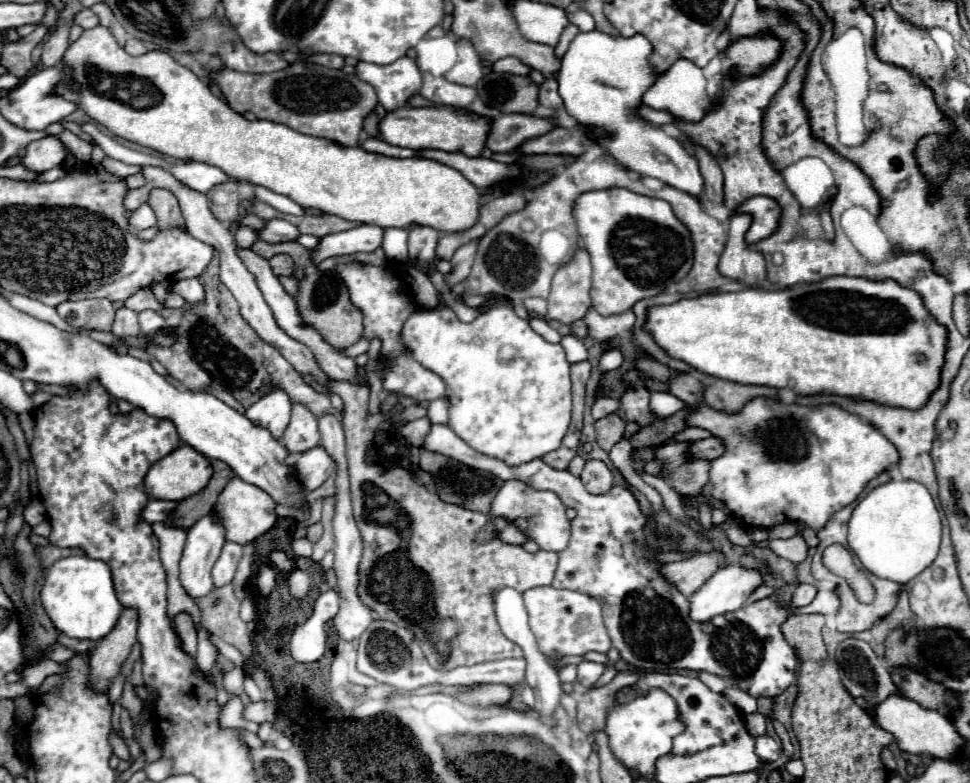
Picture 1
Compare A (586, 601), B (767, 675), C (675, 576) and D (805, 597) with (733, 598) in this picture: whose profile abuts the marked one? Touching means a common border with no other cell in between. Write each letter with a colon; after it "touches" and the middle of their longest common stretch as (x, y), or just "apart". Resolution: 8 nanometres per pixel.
A: apart
B: touches (709, 619)
C: touches (706, 580)
D: apart

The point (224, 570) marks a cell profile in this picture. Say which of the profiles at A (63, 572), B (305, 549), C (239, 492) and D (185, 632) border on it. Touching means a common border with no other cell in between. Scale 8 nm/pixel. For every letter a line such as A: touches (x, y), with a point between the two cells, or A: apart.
A: apart
B: apart
C: touches (235, 542)
D: apart

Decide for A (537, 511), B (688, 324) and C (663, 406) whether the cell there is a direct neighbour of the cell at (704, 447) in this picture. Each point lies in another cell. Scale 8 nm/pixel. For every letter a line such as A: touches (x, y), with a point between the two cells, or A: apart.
A: apart
B: apart
C: apart

